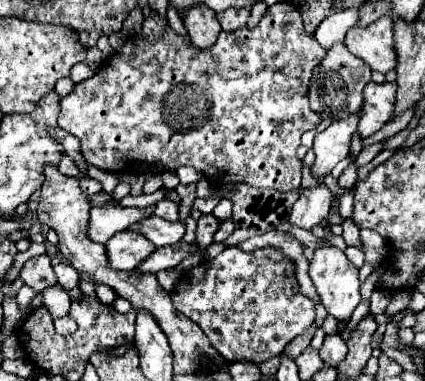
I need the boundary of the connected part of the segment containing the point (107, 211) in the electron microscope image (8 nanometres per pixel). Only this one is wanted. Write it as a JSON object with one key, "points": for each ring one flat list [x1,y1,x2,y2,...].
{"points":[[97,206,91,208,89,214,89,240,101,242,109,240,109,236,129,228,137,220,143,220,153,214,153,206,149,208,123,208,123,206]]}

